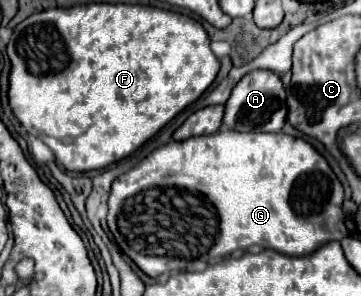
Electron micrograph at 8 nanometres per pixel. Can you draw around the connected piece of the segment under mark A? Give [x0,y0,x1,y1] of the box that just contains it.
[224,69,286,133]

